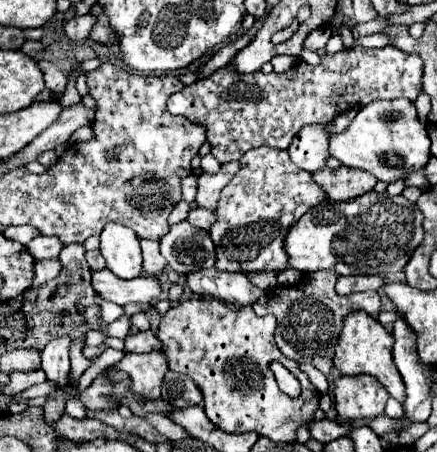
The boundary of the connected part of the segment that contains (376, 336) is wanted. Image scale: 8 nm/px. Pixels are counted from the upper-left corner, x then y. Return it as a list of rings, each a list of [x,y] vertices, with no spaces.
[[[353,311],[343,319],[343,329],[335,347],[333,363],[343,375],[355,375],[355,373],[369,373],[381,381],[381,385],[387,389],[391,397],[397,401],[405,401],[405,383],[401,381],[401,375],[397,373],[397,367],[393,365],[391,349],[393,349],[393,335],[369,313],[365,311]]]

